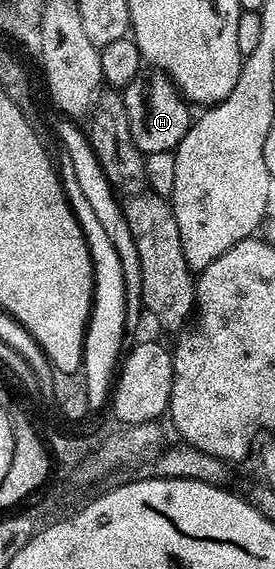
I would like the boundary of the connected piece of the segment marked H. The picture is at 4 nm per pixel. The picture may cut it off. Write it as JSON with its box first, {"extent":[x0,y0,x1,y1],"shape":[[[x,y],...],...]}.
{"extent":[122,70,193,154],"shape":[[[162,70],[148,71],[148,76],[139,74],[129,81],[122,89],[123,105],[129,118],[131,137],[139,151],[148,154],[152,152],[172,152],[185,138],[193,123],[193,112],[188,101],[184,99],[175,83]]]}

